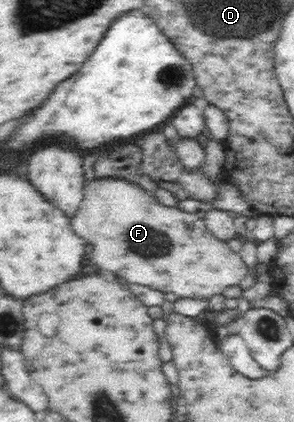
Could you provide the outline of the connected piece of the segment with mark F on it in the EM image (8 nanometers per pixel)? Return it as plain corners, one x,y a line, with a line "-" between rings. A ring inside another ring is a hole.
106,177
86,183
71,224
92,245
88,262
120,281
148,286
174,299
208,301
228,287
240,286
249,273
240,254
218,240
196,212
162,205
138,184

